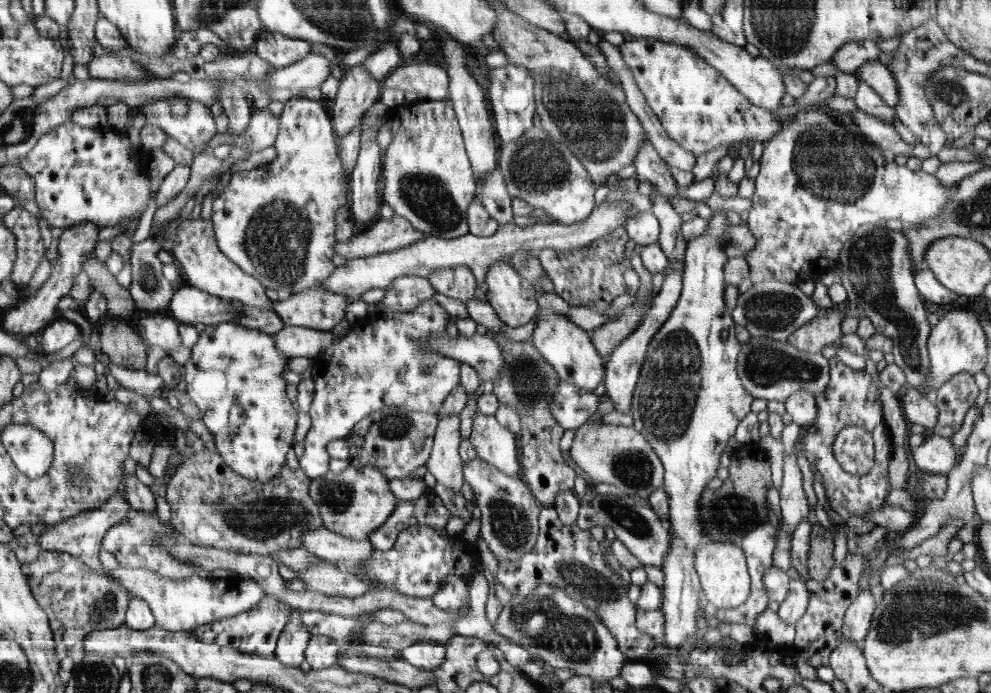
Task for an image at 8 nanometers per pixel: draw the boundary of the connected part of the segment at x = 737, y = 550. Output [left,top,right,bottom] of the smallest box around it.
[694,541,750,608]

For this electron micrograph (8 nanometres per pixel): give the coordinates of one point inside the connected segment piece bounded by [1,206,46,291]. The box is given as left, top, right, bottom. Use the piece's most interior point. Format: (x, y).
(30, 247)

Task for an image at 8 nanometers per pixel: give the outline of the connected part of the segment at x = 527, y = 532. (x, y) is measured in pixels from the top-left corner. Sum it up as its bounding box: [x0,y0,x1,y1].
[463,459,540,560]

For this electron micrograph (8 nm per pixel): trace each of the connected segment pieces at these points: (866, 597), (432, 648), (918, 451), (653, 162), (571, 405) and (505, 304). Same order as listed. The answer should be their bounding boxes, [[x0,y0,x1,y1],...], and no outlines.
[[842,589,877,643],[402,640,446,671],[908,436,960,475],[635,142,680,199],[549,379,600,429],[484,259,540,330]]

